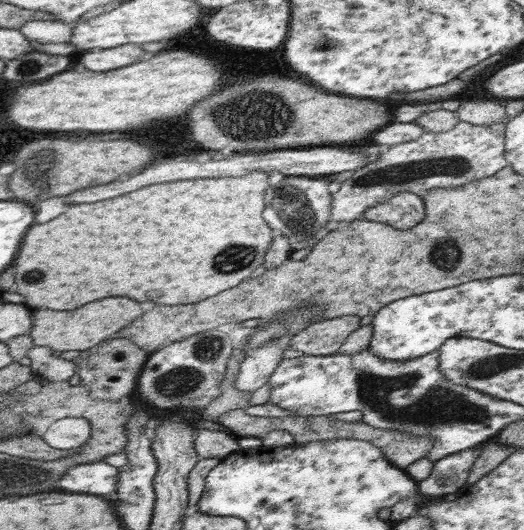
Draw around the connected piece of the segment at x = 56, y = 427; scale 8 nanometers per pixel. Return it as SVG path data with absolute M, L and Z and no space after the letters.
M60 418L55 420L42 438L60 450L80 450L94 436L93 424L87 418Z

